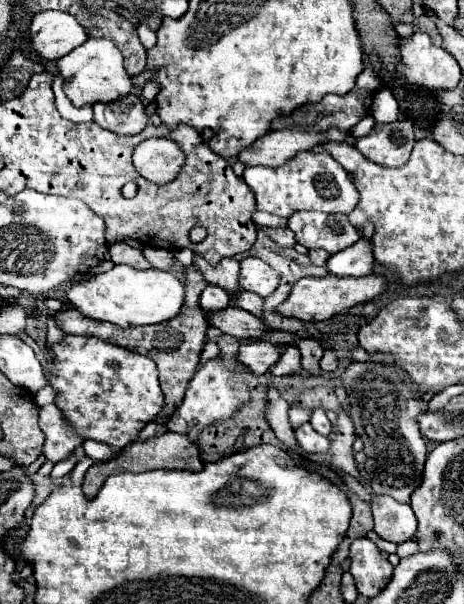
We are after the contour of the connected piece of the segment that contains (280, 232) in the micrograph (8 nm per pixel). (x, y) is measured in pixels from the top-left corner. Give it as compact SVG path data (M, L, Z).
M264 227L264 231L266 231L266 235L268 235L272 241L276 241L276 243L282 245L282 247L294 247L294 245L296 245L294 233L292 233L288 227L286 227L286 229L282 229L282 227L278 227L278 229Z

